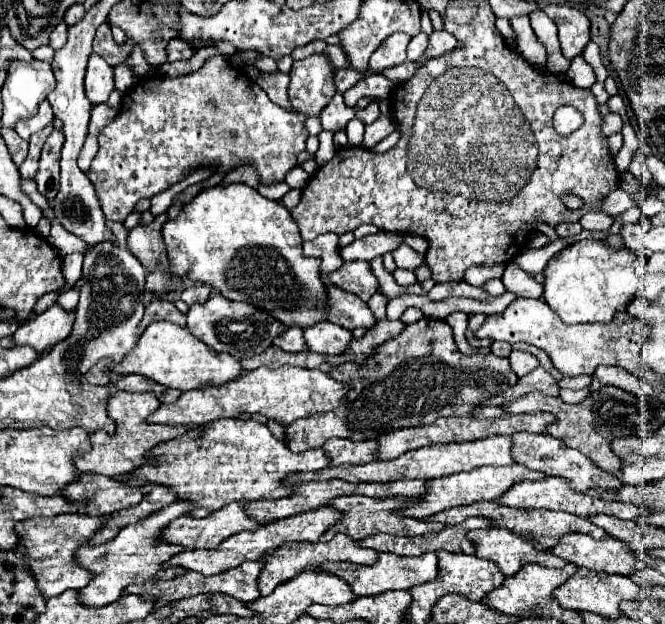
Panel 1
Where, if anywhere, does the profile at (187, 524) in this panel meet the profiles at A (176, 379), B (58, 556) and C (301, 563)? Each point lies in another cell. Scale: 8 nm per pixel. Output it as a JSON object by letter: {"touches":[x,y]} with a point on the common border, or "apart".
{"A":"apart","B":"apart","C":"apart"}

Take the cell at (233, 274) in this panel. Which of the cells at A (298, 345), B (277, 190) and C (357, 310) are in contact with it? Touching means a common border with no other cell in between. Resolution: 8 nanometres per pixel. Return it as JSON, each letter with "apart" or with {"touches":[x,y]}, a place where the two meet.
{"A":{"touches":[294,326]},"B":{"touches":[269,198]},"C":{"touches":[328,301]}}

